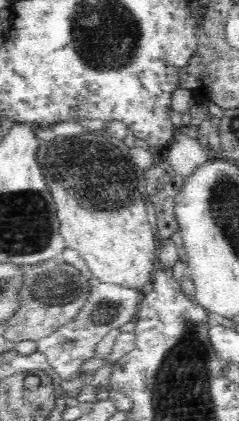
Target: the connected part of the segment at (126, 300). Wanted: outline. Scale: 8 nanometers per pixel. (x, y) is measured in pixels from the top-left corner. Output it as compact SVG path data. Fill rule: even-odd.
M99 282L91 288L86 304L83 304L81 312L77 314L77 320L59 328L55 335L37 341L37 351L47 358L55 373L62 380L71 379L79 372L85 360L95 356L97 344L111 329L120 328L135 318L136 308L139 306L137 291L134 288Z

